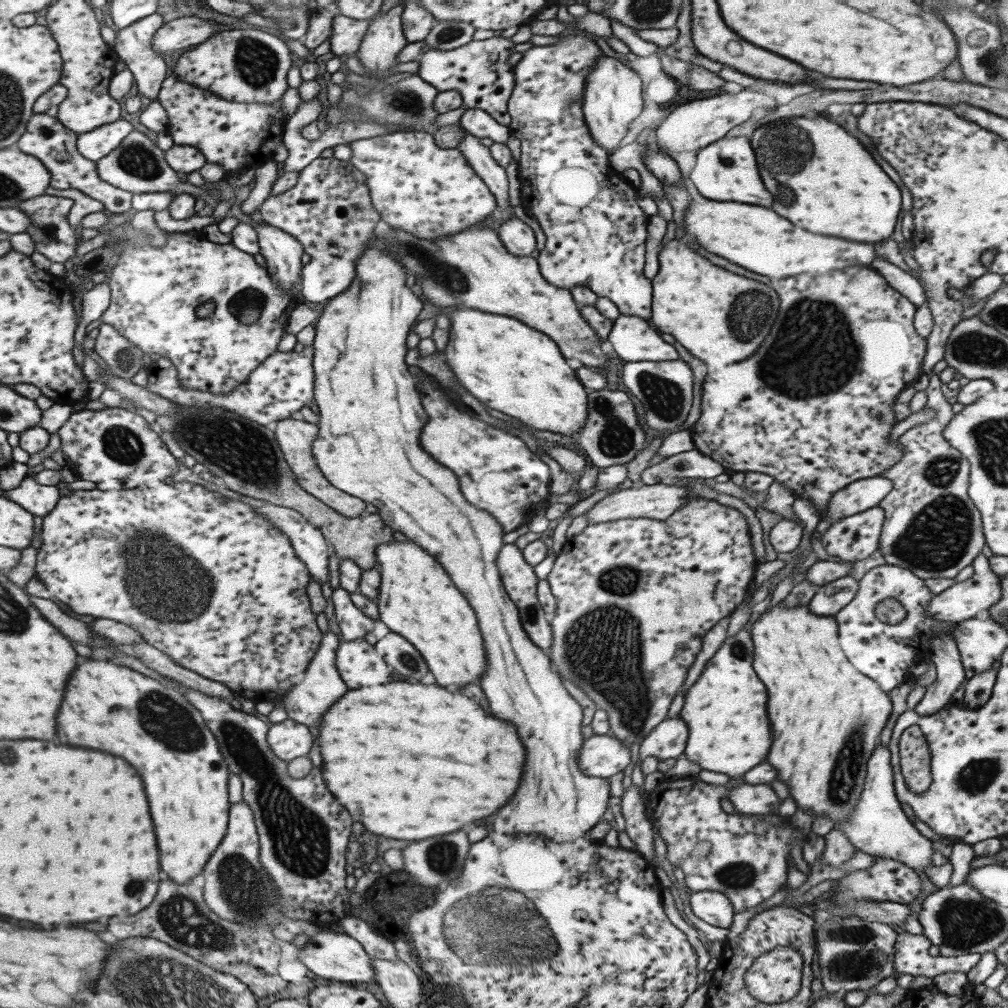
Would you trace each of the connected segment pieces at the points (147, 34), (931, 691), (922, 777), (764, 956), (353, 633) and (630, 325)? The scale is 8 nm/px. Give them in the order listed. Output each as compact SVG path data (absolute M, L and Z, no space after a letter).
M154 12L154 14L146 18L141 18L138 22L126 28L120 29L114 36L113 46L111 48L118 58L121 58L126 64L129 72L131 72L133 80L135 80L137 92L143 94L149 100L156 98L161 88L161 82L163 82L163 79L166 77L165 74L167 74L167 66L165 66L163 58L157 51L151 49L151 38L153 38L153 34L155 34L161 26L161 17Z
M940 632L932 639L929 649L936 677L926 686L921 700L913 707L913 711L921 716L929 716L947 706L953 692L965 681L959 653L951 636Z
M917 725L905 728L898 740L900 773L907 788L915 794L921 794L929 788L929 747Z
M776 946L761 953L744 975L744 984L749 996L765 1004L781 1003L797 995L801 986L802 957L793 947Z
M340 586L332 589L331 602L335 620L344 642L360 640L373 630L375 621L365 616L350 600L349 593Z
M623 314L612 321L613 326L606 340L625 363L680 359L673 346L661 339L649 321L639 316Z

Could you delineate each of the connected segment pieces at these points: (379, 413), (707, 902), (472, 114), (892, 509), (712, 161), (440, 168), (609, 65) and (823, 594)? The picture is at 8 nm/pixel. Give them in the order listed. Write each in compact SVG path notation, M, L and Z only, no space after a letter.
M376 236L363 254L353 261L355 278L347 290L323 303L322 313L313 324L313 404L319 408L319 420L316 423L317 437L311 442L311 454L331 486L374 506L392 532L401 532L433 556L476 615L487 662L485 671L477 680L479 688L483 688L493 716L513 723L517 735L523 740L523 748L527 750L519 792L493 816L491 822L491 834L503 834L485 836L483 840L491 840L491 844L511 844L511 840L519 840L519 836L527 836L527 840L535 836L535 844L539 847L549 848L541 840L573 842L573 846L579 846L584 834L602 820L603 813L613 809L609 779L587 776L577 767L577 752L585 739L581 735L581 705L563 686L546 651L528 640L517 607L501 585L495 565L497 552L503 546L501 525L489 513L468 504L459 490L455 473L437 463L419 445L420 433L428 422L427 413L420 402L414 371L404 362L407 354L405 338L423 308L417 299L417 291L405 286L405 268L381 250Z
M692 892L689 895L689 908L693 916L711 926L724 929L731 927L734 909L729 899L721 892Z
M475 107L465 108L459 116L458 125L467 133L480 138L490 138L497 144L505 144L509 127L495 122L487 112Z
M935 372L926 374L929 379L926 393L926 407L934 409L935 416L924 424L909 428L897 439L903 445L903 456L891 468L881 472L879 477L891 481L890 492L877 504L884 512L885 518L879 534L877 551L883 555L885 563L899 565L914 573L916 577L926 578L953 578L959 570L972 564L973 558L985 546L981 530L980 517L977 508L967 495L967 474L969 463L959 454L957 449L951 447L942 437L943 430L953 418L951 405L941 392L941 382Z
M736 130L697 150L696 154L688 180L701 196L709 200L739 201L739 203L765 206L765 208L771 206L773 198L763 188L750 141Z
M395 130L395 132L347 143L351 149L350 163L363 173L373 209L389 228L403 229L417 239L433 240L479 224L495 208L495 197L475 174L457 148L439 148L425 131Z
M601 52L585 75L583 90L583 118L593 141L608 154L609 150L617 148L619 141L627 134L629 123L641 112L643 98L639 75L623 62Z
M851 576L826 582L810 598L807 609L815 615L833 616L855 596L857 586L857 581Z

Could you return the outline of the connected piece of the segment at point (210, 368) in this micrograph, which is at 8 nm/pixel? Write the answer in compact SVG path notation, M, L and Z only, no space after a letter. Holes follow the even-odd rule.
M190 232L190 233L174 233L165 236L165 244L161 247L154 247L150 244L145 244L141 248L131 248L131 246L125 246L120 250L115 264L113 264L111 270L108 272L108 287L109 287L109 304L100 318L101 322L109 324L119 331L121 336L125 337L132 345L135 345L141 349L144 353L155 353L161 357L167 358L171 364L173 364L175 370L177 370L177 377L179 384L182 388L188 390L201 390L202 392L209 392L215 396L223 396L227 392L230 392L235 386L243 383L247 376L259 365L267 356L271 353L275 353L277 348L277 342L279 341L281 334L286 324L289 311L292 309L292 298L285 289L281 289L271 277L269 273L265 271L265 267L255 263L253 255L247 254L238 248L235 248L233 244L219 244L213 243L202 235ZM205 302L211 302L213 304L213 313L203 318L197 318L195 314L195 308L199 304L205 304Z

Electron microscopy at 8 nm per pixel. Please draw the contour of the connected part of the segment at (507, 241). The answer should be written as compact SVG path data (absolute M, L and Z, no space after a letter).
M515 216L501 223L497 228L497 237L507 252L515 256L527 256L536 252L533 231Z

